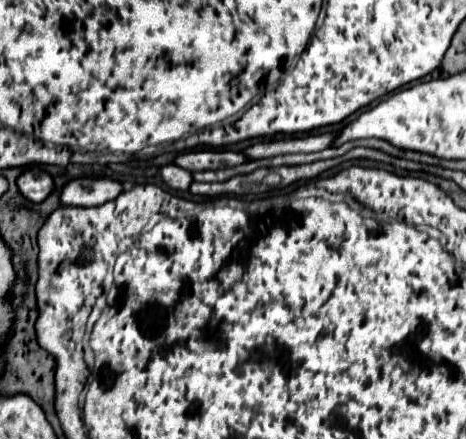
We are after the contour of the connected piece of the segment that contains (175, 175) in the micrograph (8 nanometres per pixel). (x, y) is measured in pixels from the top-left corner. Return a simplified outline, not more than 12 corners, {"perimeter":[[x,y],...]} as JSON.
{"perimeter":[[175,164],[161,168],[161,178],[169,188],[189,190],[191,172]]}

